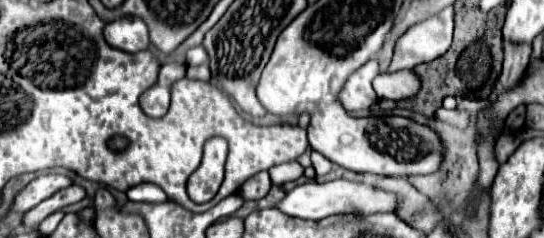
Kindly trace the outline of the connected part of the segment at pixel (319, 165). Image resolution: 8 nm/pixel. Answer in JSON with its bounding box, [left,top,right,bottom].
[312,152,332,176]

